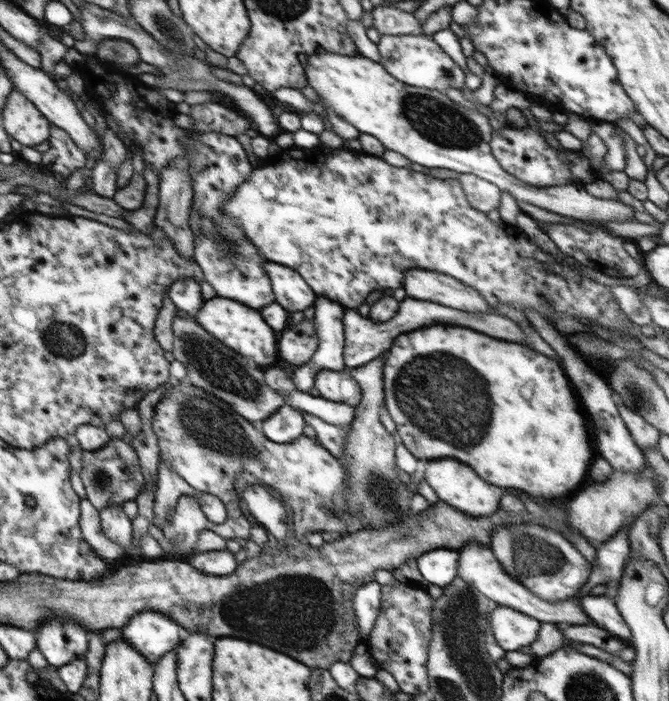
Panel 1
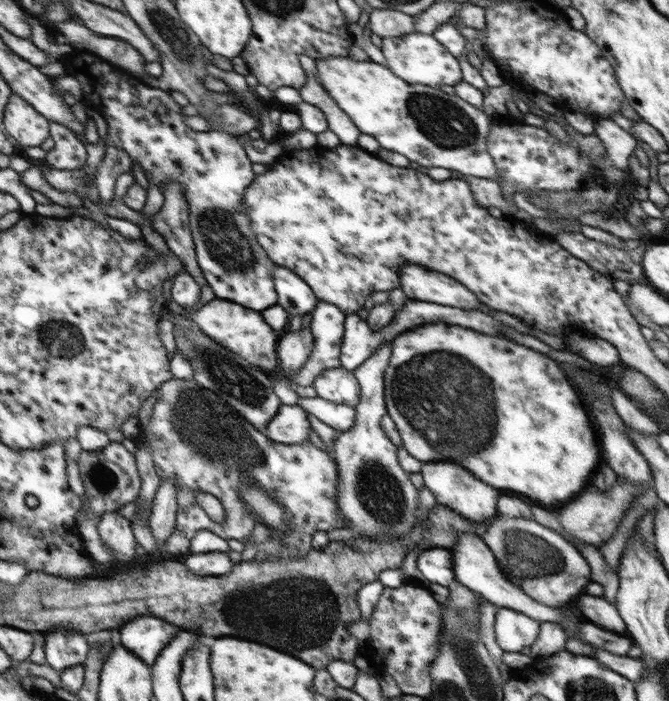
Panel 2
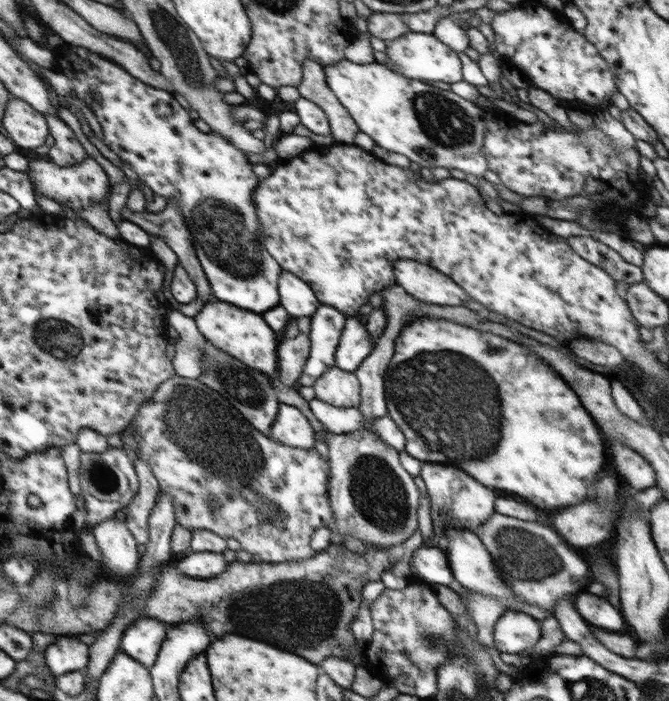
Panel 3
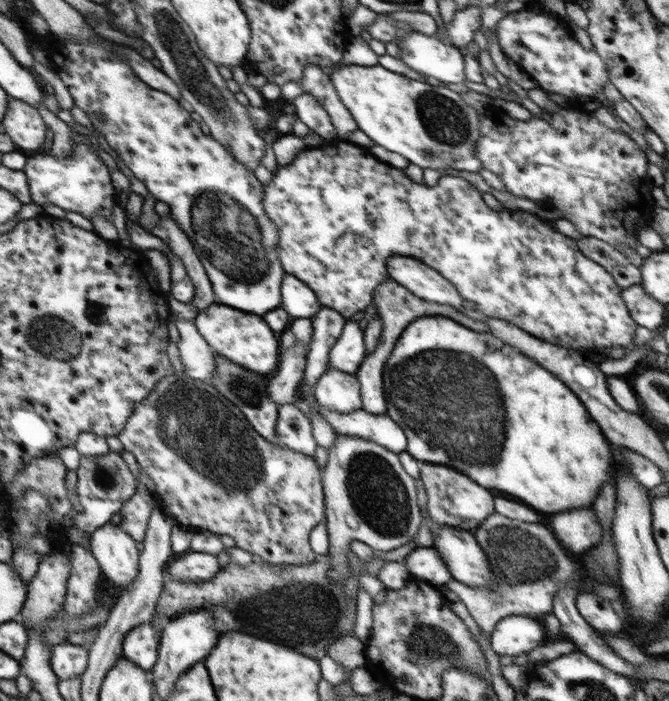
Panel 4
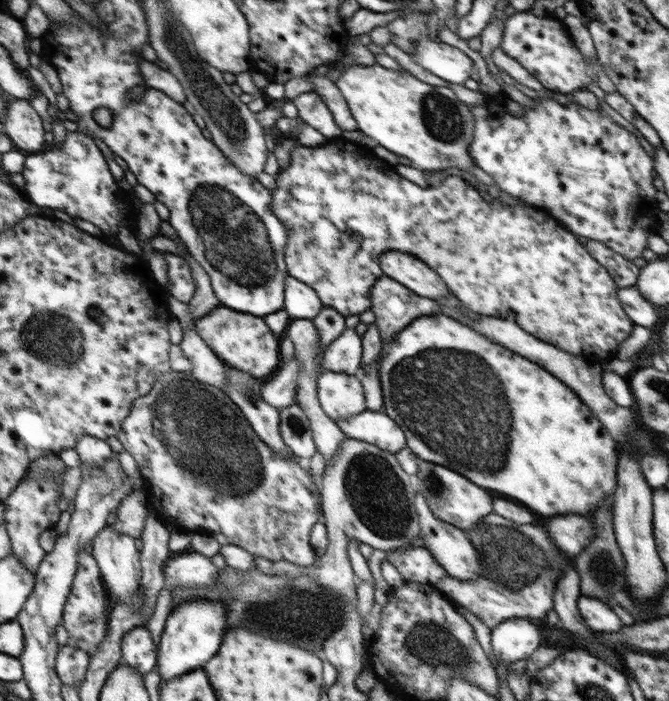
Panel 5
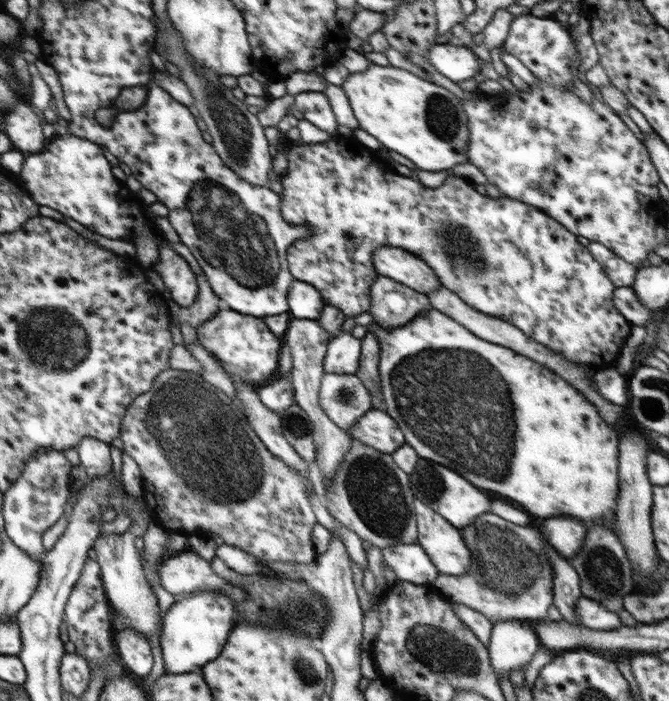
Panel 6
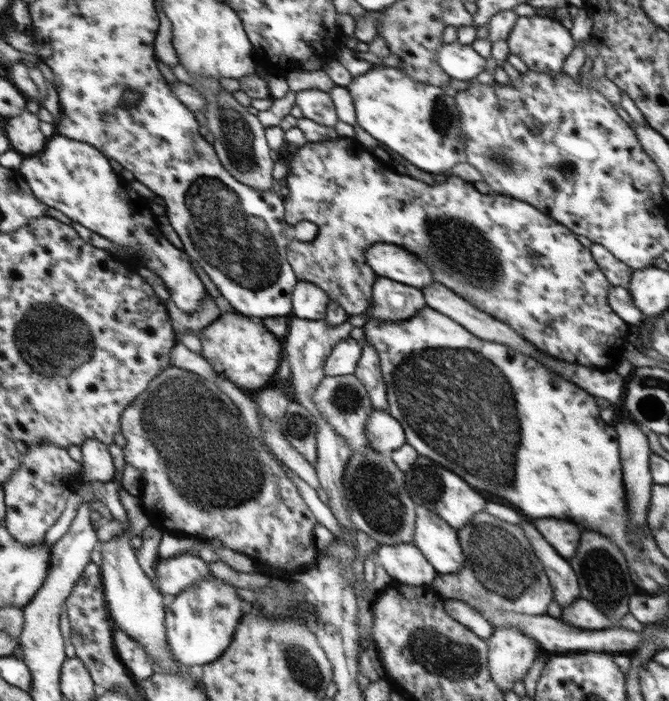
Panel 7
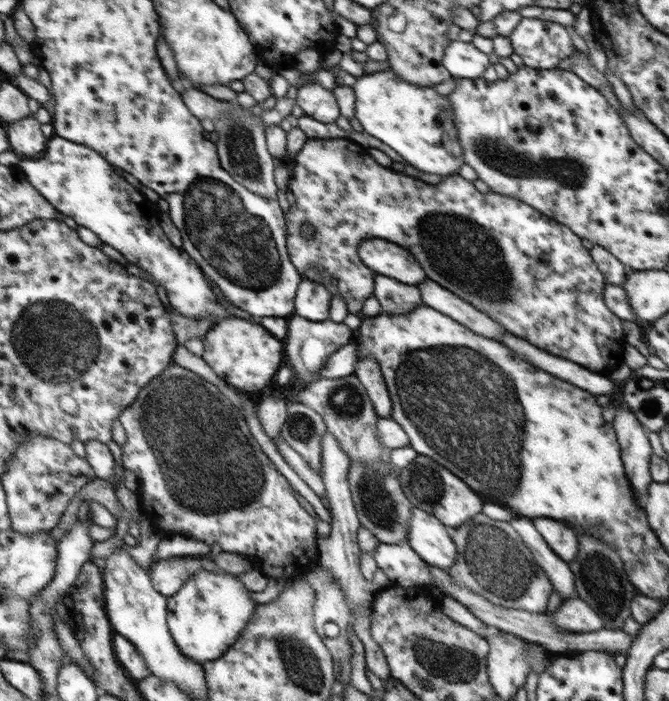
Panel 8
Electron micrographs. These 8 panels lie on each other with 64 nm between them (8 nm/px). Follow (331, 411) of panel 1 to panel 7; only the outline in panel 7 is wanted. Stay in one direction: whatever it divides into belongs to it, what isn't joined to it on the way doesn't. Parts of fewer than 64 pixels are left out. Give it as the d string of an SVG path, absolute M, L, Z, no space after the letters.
M375 410L367 420L367 437L374 450L390 454L407 443L402 425L390 413Z

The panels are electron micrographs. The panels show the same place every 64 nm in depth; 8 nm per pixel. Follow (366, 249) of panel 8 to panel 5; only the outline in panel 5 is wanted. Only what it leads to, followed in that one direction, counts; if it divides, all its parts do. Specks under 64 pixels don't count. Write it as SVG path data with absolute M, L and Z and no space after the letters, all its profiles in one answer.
M394 250L382 253L379 265L386 276L410 288L418 296L434 300L452 294L446 288L446 282L432 268L428 268L423 260L410 256L410 253L394 252Z

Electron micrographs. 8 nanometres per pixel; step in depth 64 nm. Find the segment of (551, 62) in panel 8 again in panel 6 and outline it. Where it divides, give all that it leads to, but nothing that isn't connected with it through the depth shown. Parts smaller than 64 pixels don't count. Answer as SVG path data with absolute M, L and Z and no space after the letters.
M532 14L514 16L508 36L503 42L503 50L513 54L542 81L552 87L565 89L573 84L574 75L570 71L570 63L576 59L576 41L570 30L554 17L536 17Z

